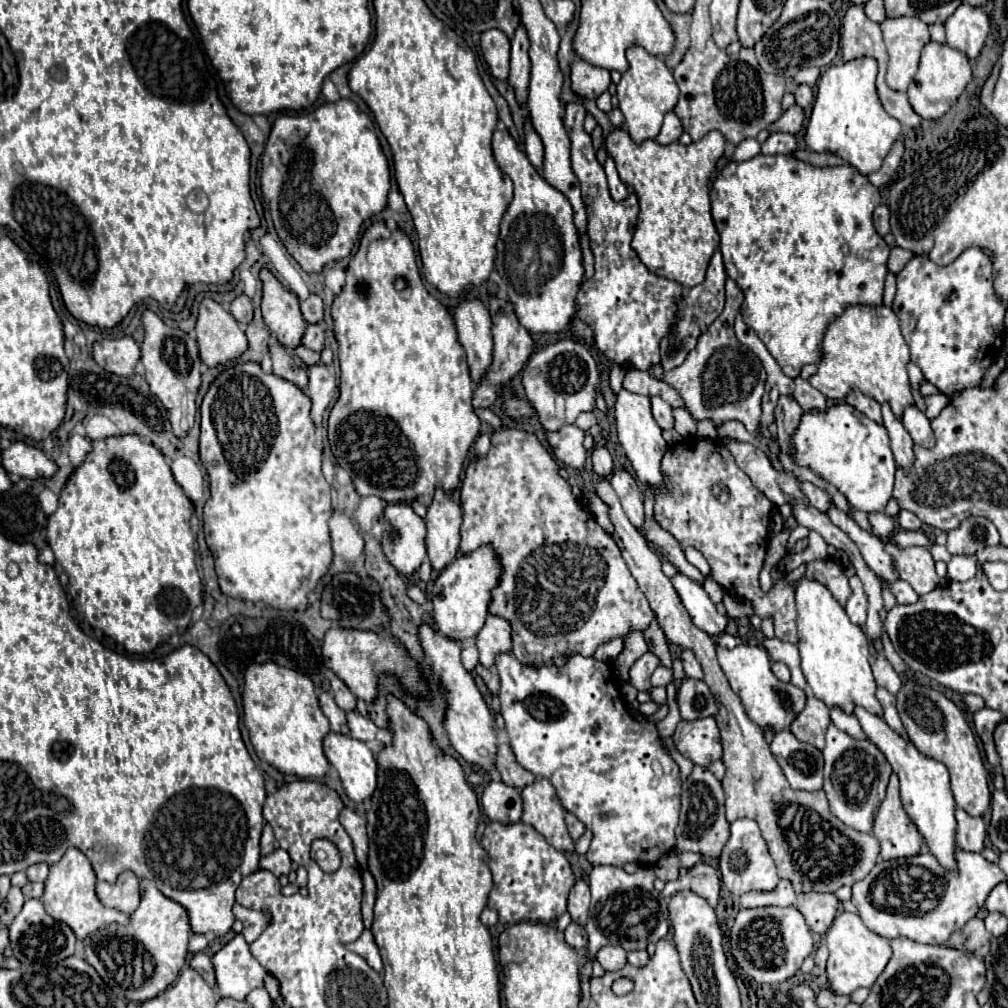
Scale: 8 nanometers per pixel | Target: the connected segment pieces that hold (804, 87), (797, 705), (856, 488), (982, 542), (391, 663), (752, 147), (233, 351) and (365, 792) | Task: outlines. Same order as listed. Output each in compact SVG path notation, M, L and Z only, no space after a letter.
M800 84L798 90L794 92L794 96L796 96L796 104L802 108L812 104L812 88L808 84Z
M744 644L744 646L736 646L734 650L728 650L724 646L718 646L716 654L718 654L718 662L720 662L732 690L740 696L744 710L752 722L762 726L762 730L766 730L770 726L770 728L774 728L774 732L780 732L792 724L792 720L804 708L806 694L804 694L804 690L800 690L792 684L780 682L772 674L770 658L764 648Z
M836 402L824 412L818 408L804 412L790 436L790 446L792 460L834 484L854 510L882 512L892 498L896 462L890 450L888 432L882 424L868 420L850 404Z
M970 516L960 522L958 528L948 532L948 552L952 556L970 556L988 546L998 546L1000 534L996 526L982 516Z
M330 628L322 642L322 660L324 666L330 668L356 698L366 702L376 698L376 674L378 672L394 672L402 678L406 692L426 692L428 684L422 680L416 662L408 658L404 648L386 634L362 632L362 630L346 630L346 628Z
M748 138L744 142L740 142L736 146L736 150L732 152L732 160L750 160L754 158L756 154L760 154L760 142L756 138Z
M204 298L198 306L194 332L200 358L206 366L228 364L248 346L248 340L234 316L210 298Z
M328 732L324 754L338 770L342 788L354 802L364 802L372 796L376 788L376 758L364 742L346 734Z

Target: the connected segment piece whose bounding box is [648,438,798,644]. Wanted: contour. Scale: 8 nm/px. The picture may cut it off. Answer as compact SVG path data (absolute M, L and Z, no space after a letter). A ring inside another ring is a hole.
M696 438L696 448L686 442L668 448L668 452L662 458L662 472L664 472L666 492L662 492L662 488L648 488L650 494L654 496L656 522L678 540L680 548L686 550L688 546L694 546L696 550L700 550L706 562L710 564L710 578L714 582L718 582L726 592L734 596L752 600L754 612L760 618L766 616L774 618L776 636L780 640L796 644L798 636L796 636L796 612L794 612L794 586L788 586L784 580L780 580L776 586L772 586L770 592L762 592L758 584L758 574L762 570L766 546L768 546L768 522L770 522L772 502L752 484L748 474L736 466L730 452L724 450L722 444L716 444L714 440Z

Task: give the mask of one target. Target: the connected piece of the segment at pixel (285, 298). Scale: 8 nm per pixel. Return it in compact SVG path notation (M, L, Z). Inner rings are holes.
M268 268L260 270L262 280L262 316L270 332L276 334L278 342L286 348L300 344L304 334L304 318L300 312L300 300L288 292Z

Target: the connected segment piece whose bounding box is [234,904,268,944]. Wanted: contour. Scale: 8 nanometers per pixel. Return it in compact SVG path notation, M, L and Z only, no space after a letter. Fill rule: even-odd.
M234 904L234 916L236 916L236 920L240 920L244 924L242 934L244 934L248 944L252 944L260 936L260 932L264 930L264 926L268 924L268 916L264 912L248 910L240 904Z

